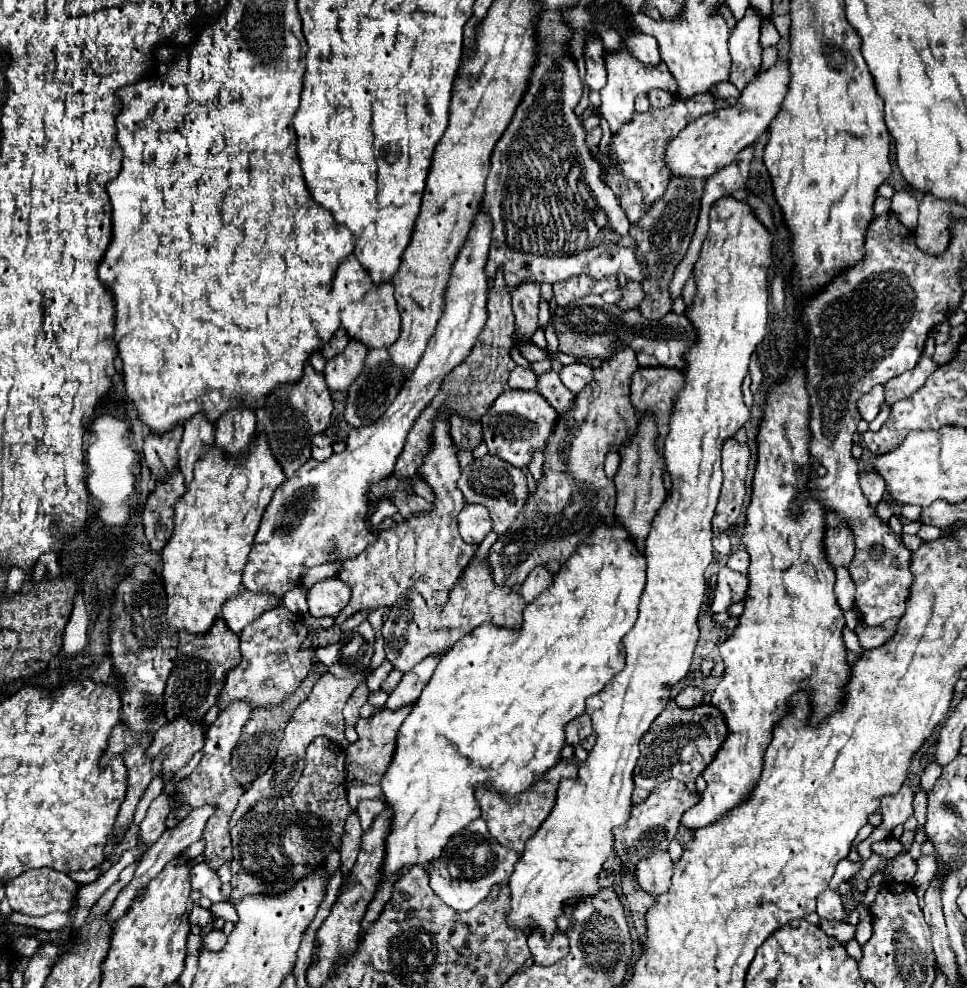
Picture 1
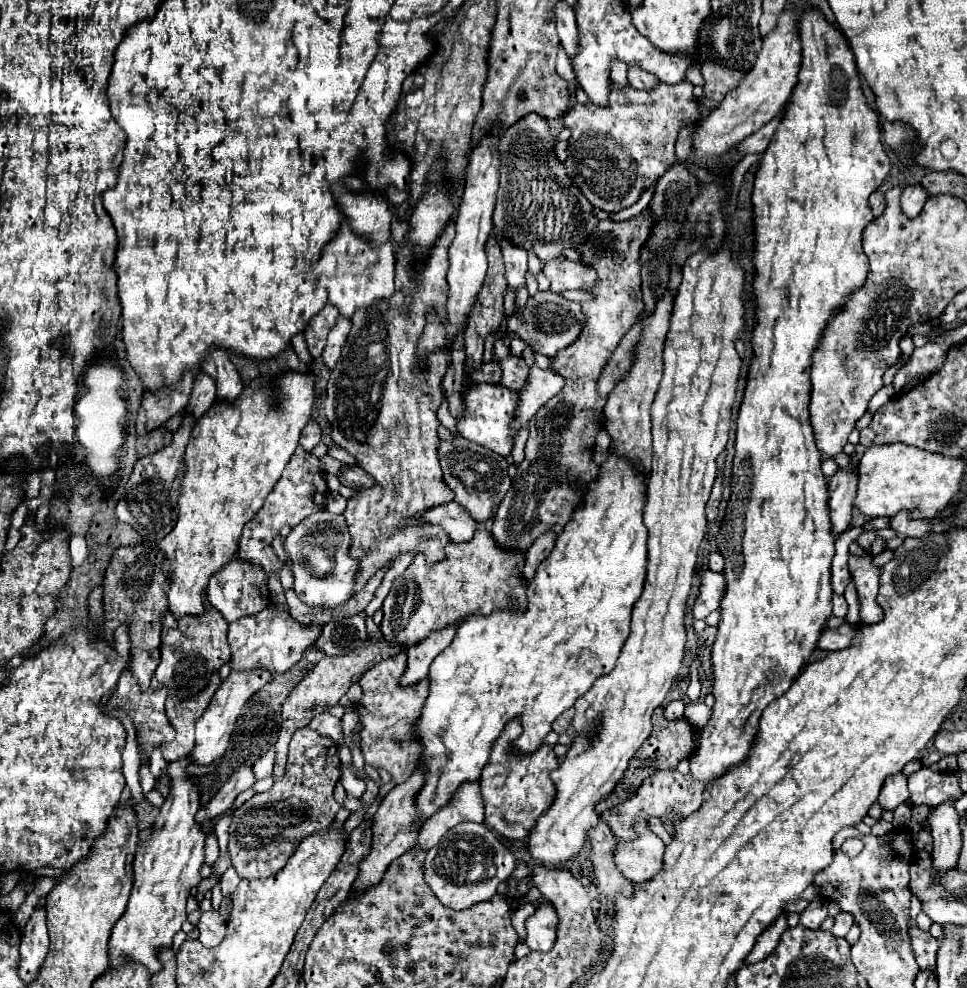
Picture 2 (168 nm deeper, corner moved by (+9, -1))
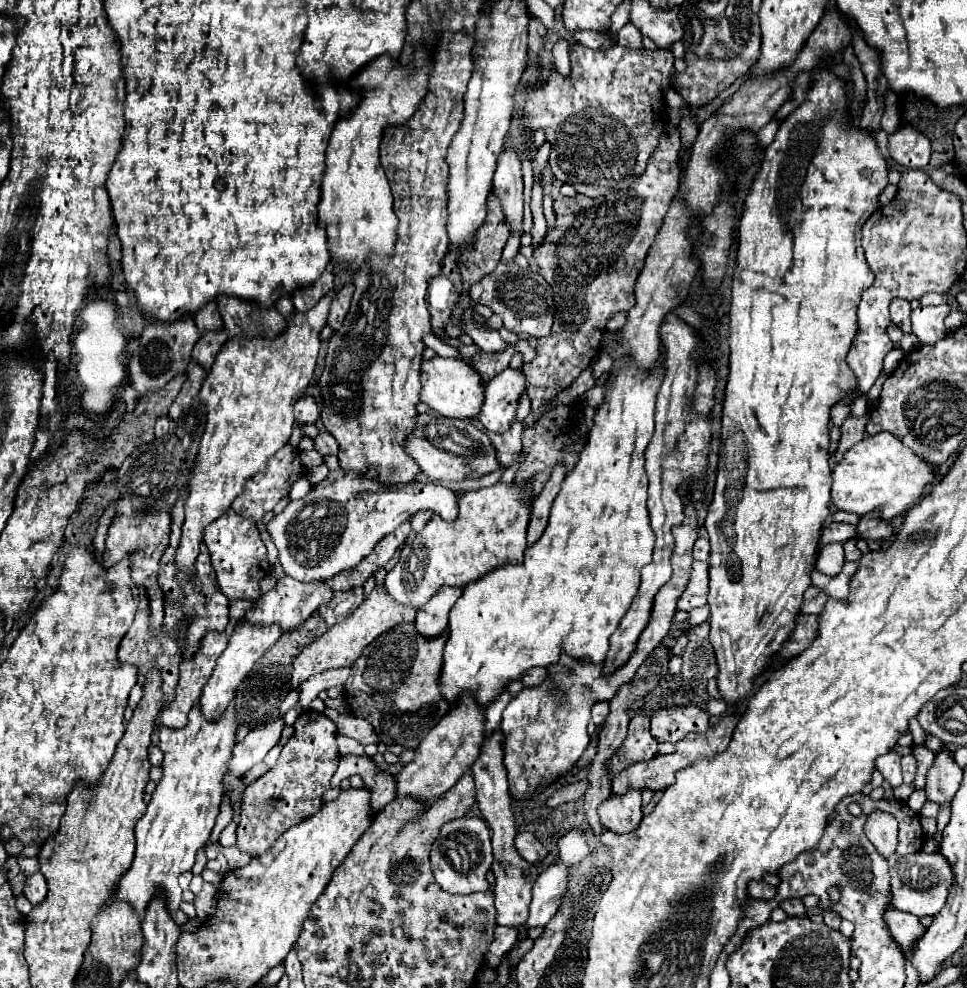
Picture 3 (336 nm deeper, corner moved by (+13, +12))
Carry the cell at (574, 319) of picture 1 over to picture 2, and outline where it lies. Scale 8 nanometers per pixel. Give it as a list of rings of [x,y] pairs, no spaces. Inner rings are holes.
[[[538,292],[534,298],[528,300],[526,310],[508,318],[506,324],[508,324],[508,332],[518,332],[520,338],[526,340],[534,352],[554,358],[558,350],[568,348],[570,344],[574,344],[574,340],[578,340],[580,332],[584,330],[586,318],[578,302],[570,302],[562,296],[554,296],[552,292]]]

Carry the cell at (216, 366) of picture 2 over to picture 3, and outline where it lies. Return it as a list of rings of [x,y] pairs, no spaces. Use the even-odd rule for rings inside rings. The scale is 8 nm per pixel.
[[[210,301],[210,305],[206,305],[204,309],[200,307],[194,315],[194,321],[200,329],[200,335],[204,335],[204,331],[210,331],[210,329],[218,329],[222,327],[222,319],[220,319],[220,311],[218,311],[218,303],[216,301]]]

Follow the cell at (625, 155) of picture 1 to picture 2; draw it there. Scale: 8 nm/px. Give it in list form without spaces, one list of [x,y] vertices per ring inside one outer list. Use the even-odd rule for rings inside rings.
[[[682,80],[674,88],[660,84],[652,92],[636,90],[636,88],[616,88],[610,96],[610,104],[606,108],[598,108],[596,104],[574,104],[570,112],[564,116],[564,124],[572,130],[568,140],[568,158],[564,162],[566,172],[578,184],[582,194],[600,210],[620,212],[634,202],[638,202],[640,194],[646,192],[658,178],[664,176],[666,168],[674,162],[674,146],[678,140],[678,132],[682,126],[696,124],[700,118],[700,104],[692,94],[692,84]]]

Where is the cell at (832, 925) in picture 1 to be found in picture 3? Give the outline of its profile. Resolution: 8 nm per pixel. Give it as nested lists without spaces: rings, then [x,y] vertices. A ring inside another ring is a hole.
[[[786,899],[786,901],[780,903],[780,907],[786,911],[786,915],[792,915],[792,917],[800,917],[800,915],[806,913],[800,899]]]

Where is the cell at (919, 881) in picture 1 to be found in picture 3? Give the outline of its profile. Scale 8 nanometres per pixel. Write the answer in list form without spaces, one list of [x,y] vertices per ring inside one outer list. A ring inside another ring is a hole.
[[[886,909],[884,911],[884,923],[892,935],[892,939],[902,947],[914,947],[916,939],[924,935],[924,927],[918,917],[898,911],[898,909]]]

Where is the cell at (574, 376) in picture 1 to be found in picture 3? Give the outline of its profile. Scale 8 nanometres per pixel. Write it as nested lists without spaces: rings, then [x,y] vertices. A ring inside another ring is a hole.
[[[508,367],[500,375],[496,375],[484,391],[484,403],[478,413],[480,423],[494,433],[504,433],[516,417],[518,397],[524,387],[526,379],[520,369]]]

